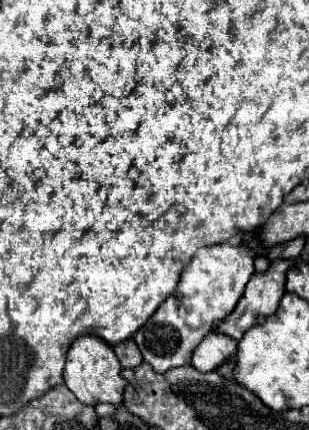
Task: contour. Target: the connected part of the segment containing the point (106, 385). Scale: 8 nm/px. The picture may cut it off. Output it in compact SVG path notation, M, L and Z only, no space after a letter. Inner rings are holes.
M79 336L71 344L67 352L67 364L63 370L63 378L67 388L77 396L79 402L87 406L95 406L99 402L109 402L115 406L123 404L123 390L127 380L121 376L121 364L113 352L113 348L97 336Z

